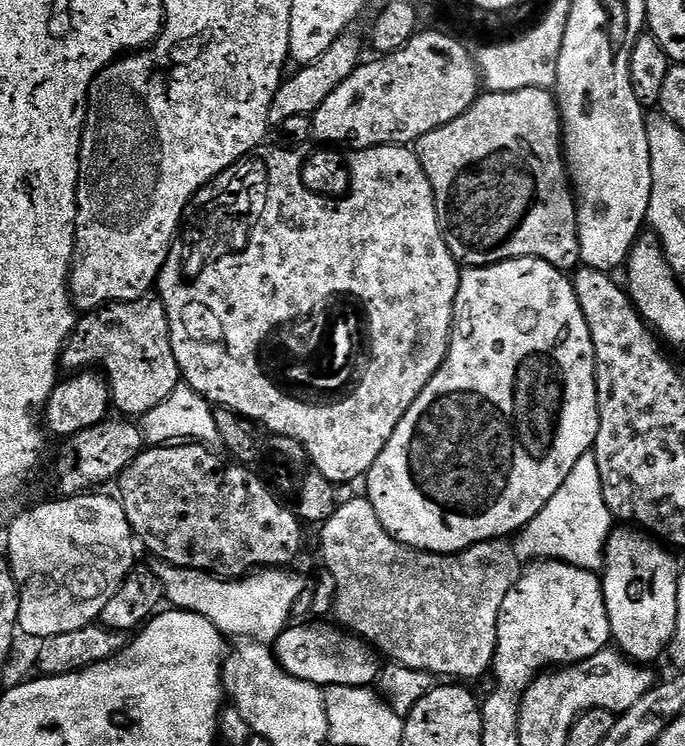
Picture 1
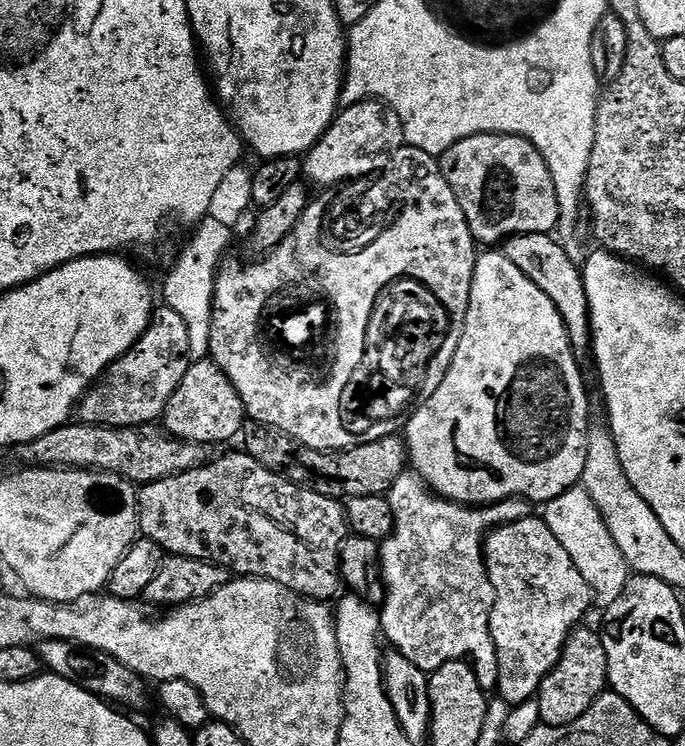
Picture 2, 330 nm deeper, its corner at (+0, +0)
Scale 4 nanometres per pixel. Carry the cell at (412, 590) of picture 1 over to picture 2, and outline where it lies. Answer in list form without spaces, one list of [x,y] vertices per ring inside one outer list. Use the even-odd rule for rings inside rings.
[[[406,470],[386,494],[393,510],[393,532],[380,544],[380,575],[384,577],[384,603],[379,605],[380,630],[385,641],[423,672],[437,672],[446,662],[471,662],[478,682],[485,690],[498,685],[498,654],[490,634],[494,586],[484,561],[484,537],[503,524],[534,515],[533,501],[515,496],[487,506],[465,506],[435,495],[420,475]]]

